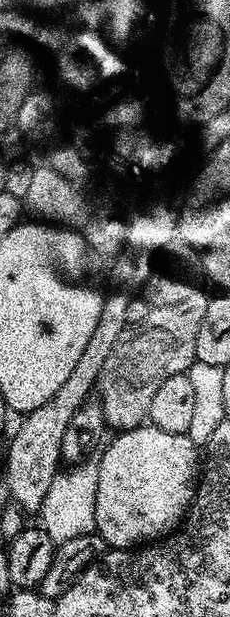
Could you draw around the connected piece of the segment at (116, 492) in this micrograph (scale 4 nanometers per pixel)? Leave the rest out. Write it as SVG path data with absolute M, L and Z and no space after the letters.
M149 423L119 432L115 437L118 438L101 450L102 458L100 453L96 461L98 482L94 527L98 536L106 540L110 549L132 549L169 537L181 526L194 502L196 482L200 477L199 446L194 445L184 433L160 431Z

